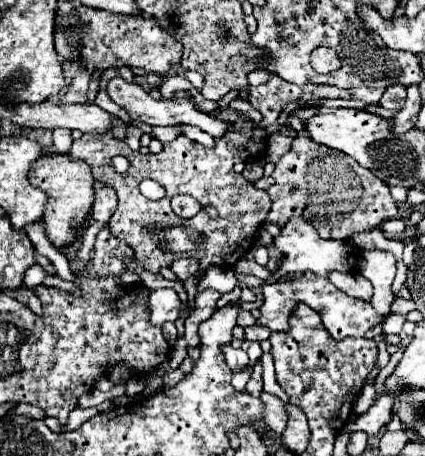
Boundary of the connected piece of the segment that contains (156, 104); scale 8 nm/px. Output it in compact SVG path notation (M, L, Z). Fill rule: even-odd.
M114 77L108 81L108 87L106 87L110 99L114 103L118 103L122 109L128 111L128 115L134 119L134 121L142 121L142 123L148 123L148 125L196 125L200 127L202 131L206 131L208 135L212 137L222 137L228 129L228 123L208 115L208 113L202 113L198 111L190 99L152 99L138 83L128 83L124 81L122 77Z

